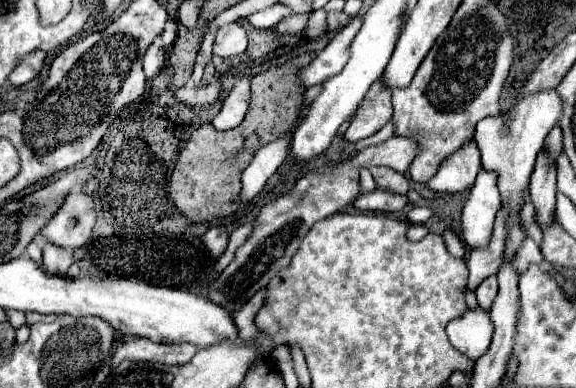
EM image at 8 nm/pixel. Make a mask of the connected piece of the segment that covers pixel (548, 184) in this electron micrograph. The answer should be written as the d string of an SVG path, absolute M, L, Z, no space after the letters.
M541 148L537 156L529 190L531 190L531 200L535 204L539 226L541 230L545 230L551 224L551 216L555 212L555 190L557 190L555 160L549 156L545 148Z

